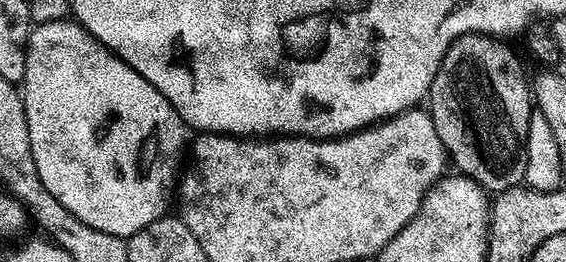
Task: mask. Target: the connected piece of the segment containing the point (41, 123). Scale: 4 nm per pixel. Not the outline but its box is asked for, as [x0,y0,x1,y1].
[20,19,188,239]

